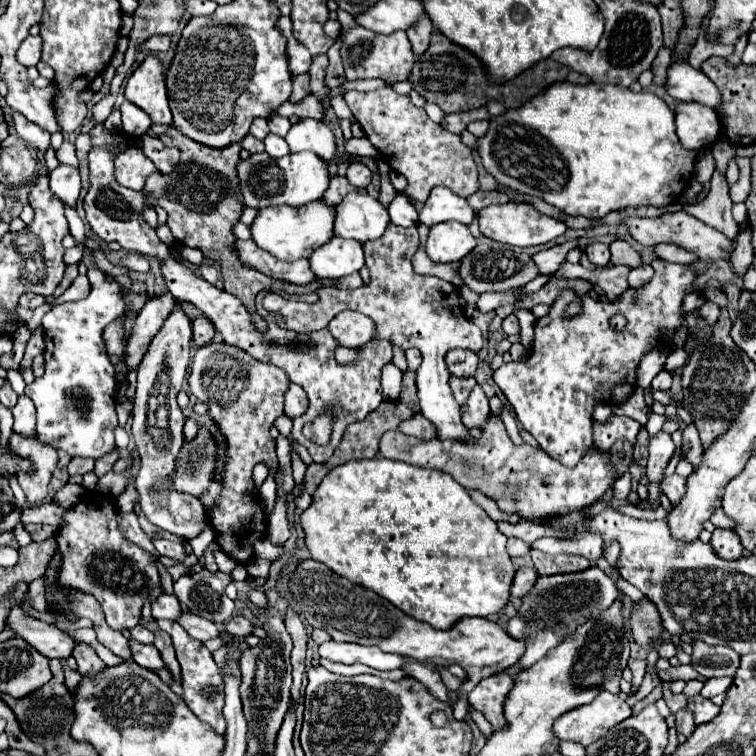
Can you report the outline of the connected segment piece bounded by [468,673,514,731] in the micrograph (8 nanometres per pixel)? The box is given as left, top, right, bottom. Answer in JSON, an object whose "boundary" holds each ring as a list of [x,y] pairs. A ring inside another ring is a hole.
{"boundary":[[[500,673],[500,675],[492,675],[492,677],[482,679],[468,695],[468,703],[474,709],[478,709],[492,723],[494,731],[500,729],[504,723],[502,701],[508,695],[508,691],[512,689],[512,685],[514,685],[512,677],[506,673]]]}

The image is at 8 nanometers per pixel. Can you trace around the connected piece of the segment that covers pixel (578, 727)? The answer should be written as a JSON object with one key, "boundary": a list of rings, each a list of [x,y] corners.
{"boundary":[[[600,693],[592,703],[582,705],[556,721],[556,735],[562,741],[592,745],[632,715],[624,699],[612,693]]]}

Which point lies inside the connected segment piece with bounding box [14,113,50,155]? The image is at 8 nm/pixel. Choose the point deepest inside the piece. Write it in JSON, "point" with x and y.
{"point":[31,133]}

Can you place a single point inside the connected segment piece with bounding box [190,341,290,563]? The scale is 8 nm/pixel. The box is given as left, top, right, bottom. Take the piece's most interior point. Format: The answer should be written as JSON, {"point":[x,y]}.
{"point":[245,396]}

